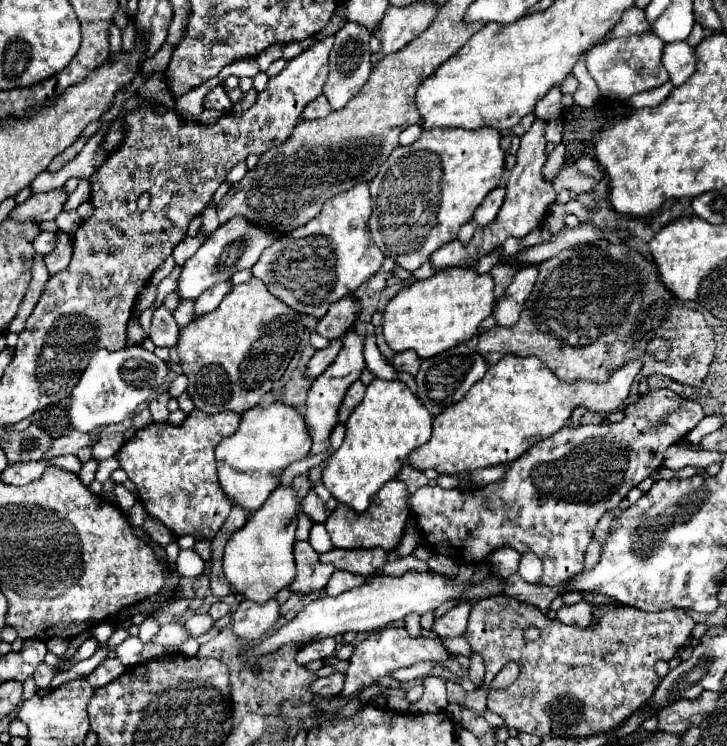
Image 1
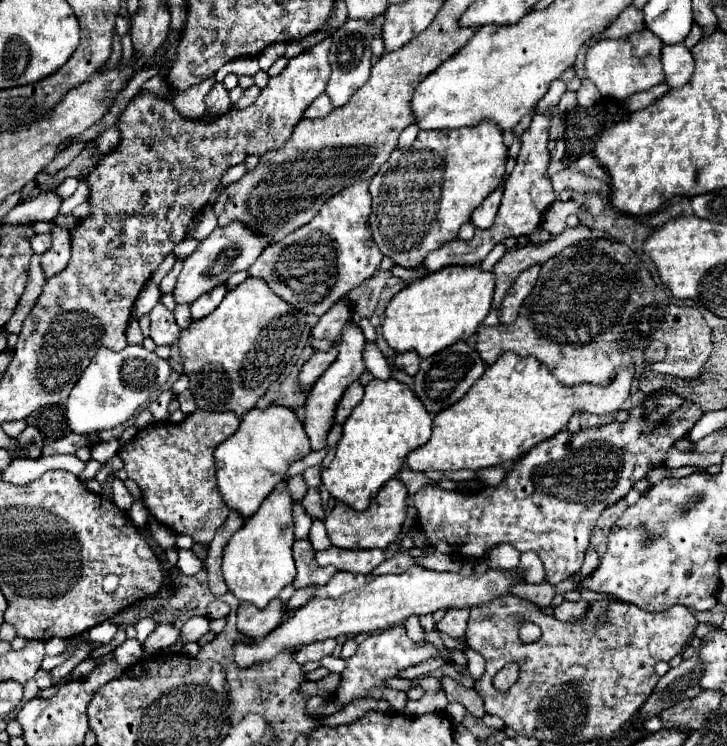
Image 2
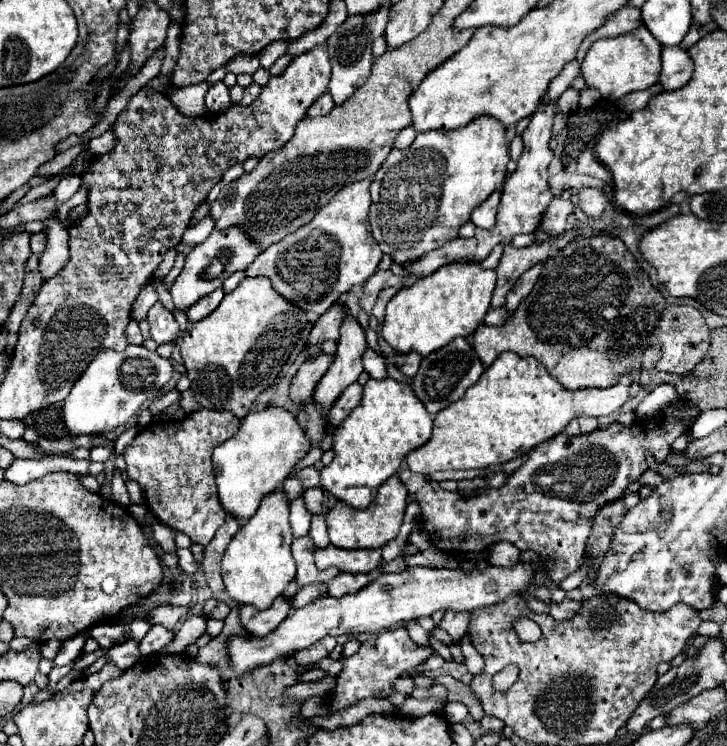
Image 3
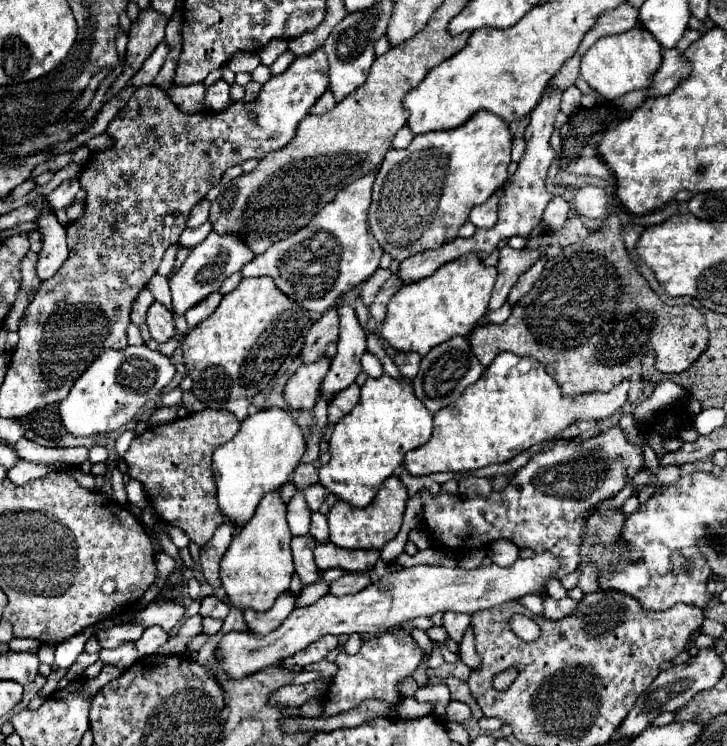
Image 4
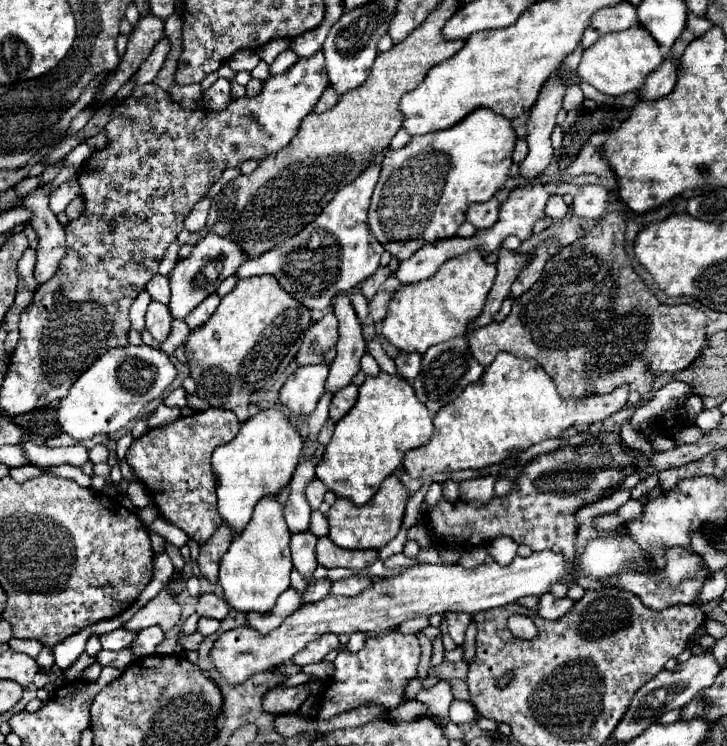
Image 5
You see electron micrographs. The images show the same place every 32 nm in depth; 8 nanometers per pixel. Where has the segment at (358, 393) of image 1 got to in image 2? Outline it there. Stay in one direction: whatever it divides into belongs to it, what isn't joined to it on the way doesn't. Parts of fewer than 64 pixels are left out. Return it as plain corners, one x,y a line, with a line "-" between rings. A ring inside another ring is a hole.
354,382
350,384
350,388
344,392
344,396
340,398
336,410
334,410
334,424
342,424
346,420
346,416
360,404
362,400
362,394
364,394
364,388
360,382

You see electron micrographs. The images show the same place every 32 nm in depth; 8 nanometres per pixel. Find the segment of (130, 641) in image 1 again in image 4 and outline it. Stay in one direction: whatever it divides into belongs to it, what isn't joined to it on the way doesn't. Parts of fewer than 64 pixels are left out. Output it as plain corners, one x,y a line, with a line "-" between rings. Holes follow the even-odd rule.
130,642
130,644
116,648
116,650
100,650
100,660
104,664
114,664
116,668
124,670
124,668
132,666
138,660
138,656
136,656
136,650
132,648
132,642

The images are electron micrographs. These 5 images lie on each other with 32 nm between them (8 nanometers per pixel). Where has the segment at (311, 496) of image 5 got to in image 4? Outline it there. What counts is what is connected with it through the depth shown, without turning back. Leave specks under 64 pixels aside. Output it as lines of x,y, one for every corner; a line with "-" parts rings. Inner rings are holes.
316,482
316,484
312,484
312,486
308,486
306,488
306,502
308,502
308,506
310,506
310,510
318,510
320,508
320,504
324,502
324,496
326,496
326,488
320,484
320,482

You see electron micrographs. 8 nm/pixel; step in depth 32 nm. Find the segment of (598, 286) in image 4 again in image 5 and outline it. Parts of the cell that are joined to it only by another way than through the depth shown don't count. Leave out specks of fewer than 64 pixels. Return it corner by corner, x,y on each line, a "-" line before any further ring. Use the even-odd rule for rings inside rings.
608,212
586,236
558,250
552,260
548,260
540,280
528,292
514,298
512,312
506,320
492,322
468,336
472,356
484,368
490,366
498,352
534,358
554,380
556,390
564,400
610,394
614,388
628,384
627,406
638,405
658,376
684,370
696,358
706,338
704,312
690,304
660,304
652,292
648,292
626,256
624,230
624,218
618,212

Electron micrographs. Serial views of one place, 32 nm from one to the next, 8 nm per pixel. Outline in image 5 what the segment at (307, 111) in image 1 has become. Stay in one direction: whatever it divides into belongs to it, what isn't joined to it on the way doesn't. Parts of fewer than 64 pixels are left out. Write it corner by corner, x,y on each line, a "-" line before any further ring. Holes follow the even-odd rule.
330,84
330,86
326,86
324,94
320,96
320,100
318,100
318,104
316,104
314,112
324,112
324,110
330,110
330,108
336,104
336,100
338,100
338,94
336,94
336,90
334,90
334,88
332,88
332,84

